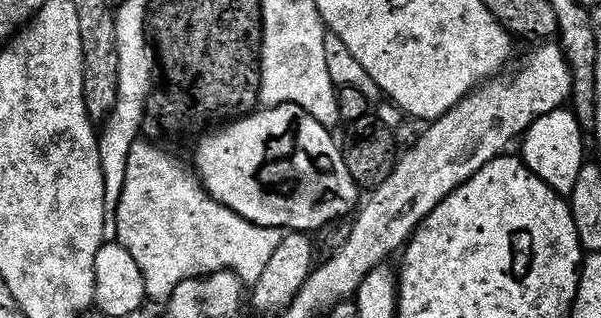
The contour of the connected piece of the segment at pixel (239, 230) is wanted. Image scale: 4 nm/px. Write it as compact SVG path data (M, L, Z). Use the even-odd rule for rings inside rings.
M138 141L135 145L131 145L131 153L127 157L127 181L123 181L123 197L119 197L119 205L117 206L117 237L116 242L121 244L123 249L127 249L127 253L131 253L131 257L135 257L135 265L139 265L139 273L143 273L143 281L145 282L145 294L150 300L161 299L168 301L173 296L174 289L183 281L188 279L201 279L204 275L214 275L217 271L234 271L242 284L252 285L259 281L259 277L263 277L263 269L267 269L267 264L271 261L271 253L275 253L279 242L279 231L275 227L257 227L254 223L249 223L243 217L239 217L231 209L224 207L219 201L215 201L209 196L209 192L201 185L200 179L192 170L189 171L177 159L172 159L165 151L160 151L160 146L154 145L149 141Z

